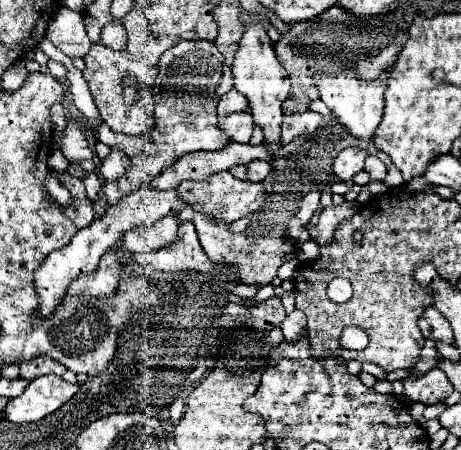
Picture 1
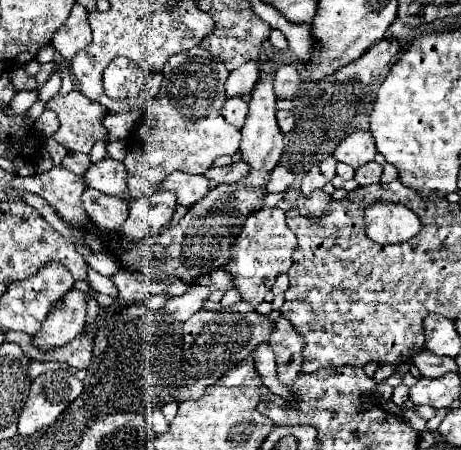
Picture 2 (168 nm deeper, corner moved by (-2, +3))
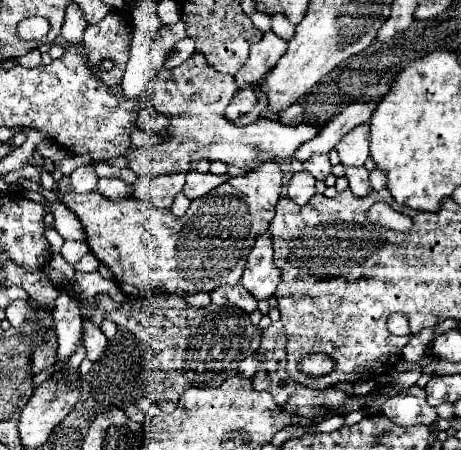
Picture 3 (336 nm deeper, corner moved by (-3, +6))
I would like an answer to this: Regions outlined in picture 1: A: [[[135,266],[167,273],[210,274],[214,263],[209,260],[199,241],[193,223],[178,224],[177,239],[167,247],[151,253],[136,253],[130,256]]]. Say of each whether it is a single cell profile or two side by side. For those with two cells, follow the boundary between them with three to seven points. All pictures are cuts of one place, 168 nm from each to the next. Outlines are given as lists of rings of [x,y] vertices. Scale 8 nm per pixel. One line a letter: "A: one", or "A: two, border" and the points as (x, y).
A: one

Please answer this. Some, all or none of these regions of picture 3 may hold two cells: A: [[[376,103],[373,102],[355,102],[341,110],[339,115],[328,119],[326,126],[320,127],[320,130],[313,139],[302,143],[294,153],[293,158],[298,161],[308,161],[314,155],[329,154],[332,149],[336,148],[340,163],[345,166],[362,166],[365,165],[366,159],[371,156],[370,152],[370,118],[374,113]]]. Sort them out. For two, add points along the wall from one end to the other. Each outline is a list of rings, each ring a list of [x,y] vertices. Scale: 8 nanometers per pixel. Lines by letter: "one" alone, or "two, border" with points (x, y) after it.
A: two, border (368, 123), (362, 122), (354, 126), (335, 145), (336, 147)

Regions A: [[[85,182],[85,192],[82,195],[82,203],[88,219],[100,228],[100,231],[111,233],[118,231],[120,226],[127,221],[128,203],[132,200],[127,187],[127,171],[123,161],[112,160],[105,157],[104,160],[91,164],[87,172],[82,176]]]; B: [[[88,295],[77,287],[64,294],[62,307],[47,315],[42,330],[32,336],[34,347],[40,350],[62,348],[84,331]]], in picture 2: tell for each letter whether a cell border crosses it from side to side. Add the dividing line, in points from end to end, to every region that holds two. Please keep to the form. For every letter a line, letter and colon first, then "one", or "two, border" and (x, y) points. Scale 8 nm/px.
A: two, border (86, 188), (94, 188), (108, 195), (118, 194), (127, 203)
B: one

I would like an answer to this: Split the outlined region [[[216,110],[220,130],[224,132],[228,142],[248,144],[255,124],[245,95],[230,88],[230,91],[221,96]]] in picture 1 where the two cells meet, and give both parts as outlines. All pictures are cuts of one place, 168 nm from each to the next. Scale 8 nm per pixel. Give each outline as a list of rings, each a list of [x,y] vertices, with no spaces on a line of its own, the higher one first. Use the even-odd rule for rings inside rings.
[[[230,88],[230,91],[226,91],[225,95],[221,96],[216,110],[218,116],[227,116],[234,113],[250,112],[250,106],[245,95],[239,93],[237,89]]]
[[[250,112],[218,116],[218,124],[220,124],[220,130],[228,138],[228,142],[240,144],[250,142],[255,125]]]

